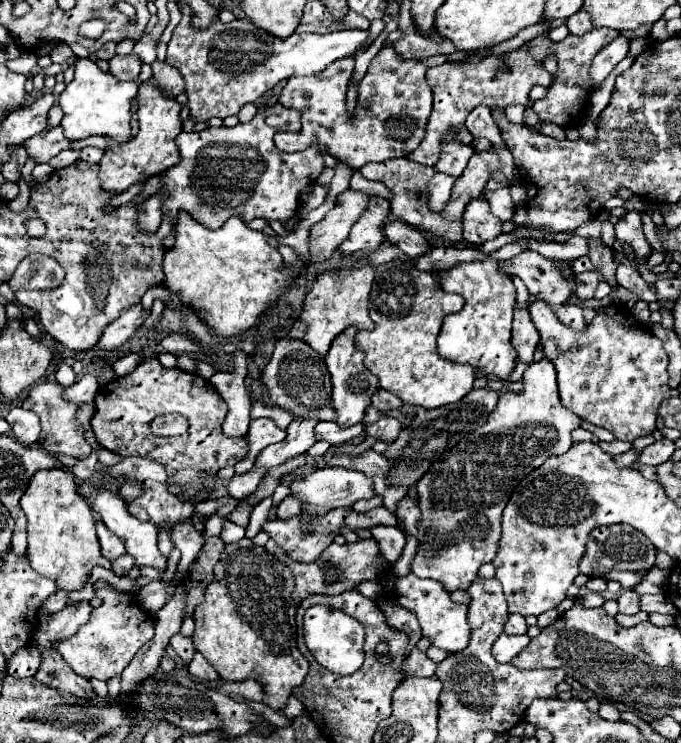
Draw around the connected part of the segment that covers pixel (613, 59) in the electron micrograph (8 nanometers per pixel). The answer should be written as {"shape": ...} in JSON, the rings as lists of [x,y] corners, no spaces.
{"shape":[[[617,37],[615,41],[611,41],[607,47],[603,47],[603,51],[599,51],[599,55],[595,55],[593,65],[591,65],[591,79],[593,79],[593,89],[597,89],[603,79],[615,69],[615,65],[625,59],[629,51],[629,39]]]}

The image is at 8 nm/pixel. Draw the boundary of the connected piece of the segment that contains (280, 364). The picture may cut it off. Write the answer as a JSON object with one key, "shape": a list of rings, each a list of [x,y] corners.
{"shape":[[[283,337],[277,341],[273,357],[263,373],[263,383],[269,387],[271,401],[277,407],[291,411],[293,415],[315,415],[317,419],[331,421],[335,419],[331,407],[331,377],[325,361],[313,351],[307,343],[297,341],[293,337]]]}

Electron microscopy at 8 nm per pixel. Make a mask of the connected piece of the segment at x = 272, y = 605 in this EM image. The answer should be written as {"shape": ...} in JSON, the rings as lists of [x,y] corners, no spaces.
{"shape":[[[243,537],[237,543],[225,545],[225,551],[215,565],[215,579],[209,583],[205,591],[205,601],[195,609],[195,635],[193,645],[213,669],[225,681],[245,681],[255,679],[263,685],[265,699],[263,703],[269,705],[273,711],[281,711],[287,705],[289,695],[295,687],[299,687],[309,671],[307,659],[297,649],[297,625],[295,625],[295,605],[291,603],[293,591],[293,575],[287,565],[275,561],[271,553]]]}

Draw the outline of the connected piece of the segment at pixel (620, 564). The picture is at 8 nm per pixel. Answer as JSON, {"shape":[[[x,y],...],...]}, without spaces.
{"shape":[[[609,525],[609,527],[599,527],[589,535],[587,543],[587,553],[579,563],[581,573],[589,577],[601,577],[607,571],[639,571],[639,569],[651,569],[655,563],[655,547],[653,543],[631,529],[629,525]]]}

